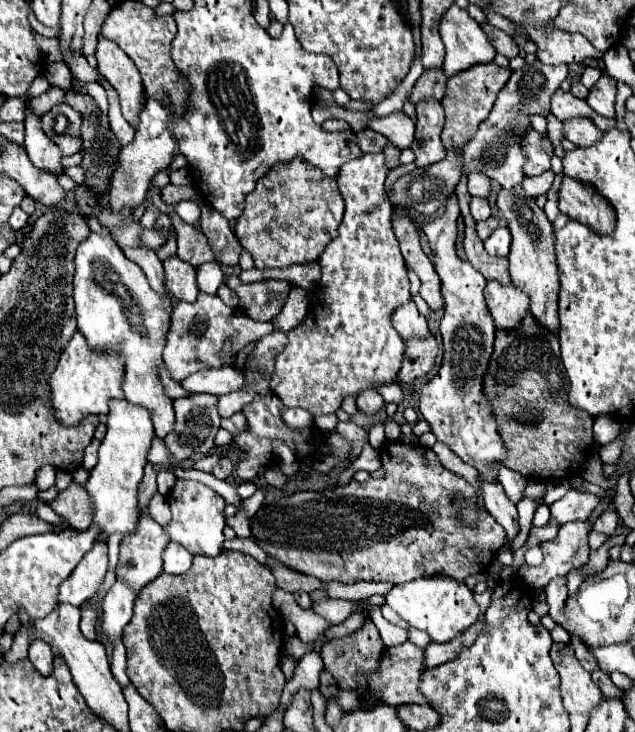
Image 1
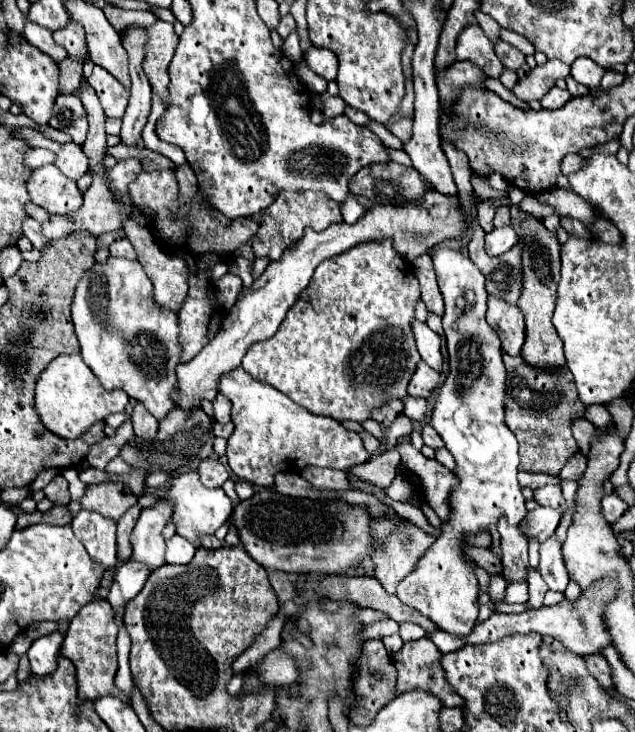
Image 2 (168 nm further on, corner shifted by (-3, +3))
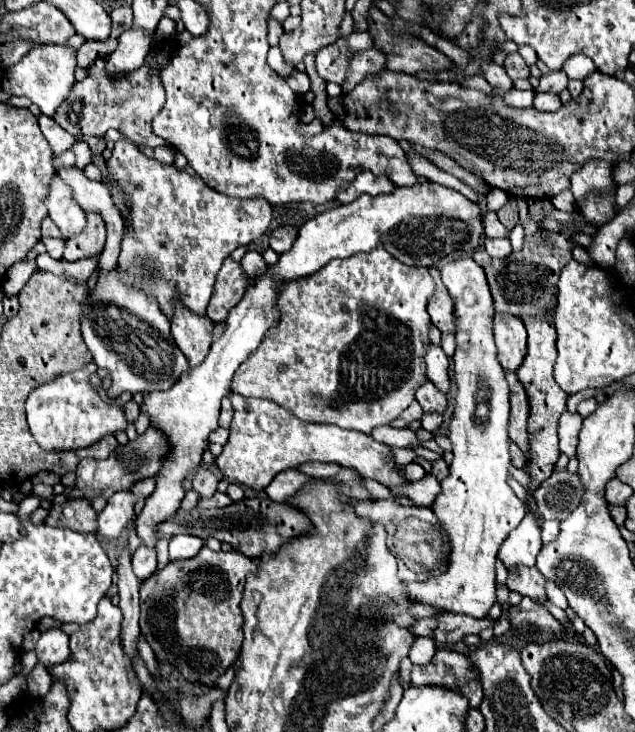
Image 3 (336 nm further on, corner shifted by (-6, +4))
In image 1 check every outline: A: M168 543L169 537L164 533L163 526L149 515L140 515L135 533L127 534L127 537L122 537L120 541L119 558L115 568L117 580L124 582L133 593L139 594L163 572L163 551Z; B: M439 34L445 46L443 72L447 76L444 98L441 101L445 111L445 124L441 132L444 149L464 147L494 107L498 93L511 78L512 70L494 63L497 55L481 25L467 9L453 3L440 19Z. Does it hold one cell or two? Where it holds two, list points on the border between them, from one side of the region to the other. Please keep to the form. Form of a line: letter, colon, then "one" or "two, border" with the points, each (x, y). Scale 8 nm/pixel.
A: one
B: two, border (493, 61), (476, 63), (447, 79)

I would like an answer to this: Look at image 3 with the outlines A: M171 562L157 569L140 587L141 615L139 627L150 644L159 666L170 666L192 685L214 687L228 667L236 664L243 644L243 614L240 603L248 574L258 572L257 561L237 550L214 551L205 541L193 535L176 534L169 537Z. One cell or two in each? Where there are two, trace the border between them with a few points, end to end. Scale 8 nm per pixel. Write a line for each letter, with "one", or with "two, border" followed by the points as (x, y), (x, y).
A: two, border (205, 545), (192, 557), (171, 561)

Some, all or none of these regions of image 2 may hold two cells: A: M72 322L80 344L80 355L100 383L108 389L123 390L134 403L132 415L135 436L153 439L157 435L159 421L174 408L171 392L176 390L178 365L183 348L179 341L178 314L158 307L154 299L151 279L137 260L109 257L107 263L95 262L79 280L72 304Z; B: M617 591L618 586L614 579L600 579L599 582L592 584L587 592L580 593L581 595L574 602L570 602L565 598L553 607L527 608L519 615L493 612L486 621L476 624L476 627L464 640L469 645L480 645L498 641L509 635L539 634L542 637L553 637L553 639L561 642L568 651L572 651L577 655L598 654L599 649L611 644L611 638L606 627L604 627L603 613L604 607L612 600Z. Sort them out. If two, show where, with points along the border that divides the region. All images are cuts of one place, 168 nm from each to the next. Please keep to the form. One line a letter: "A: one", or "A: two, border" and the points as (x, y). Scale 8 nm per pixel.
A: two, border (134, 402), (140, 400), (159, 420)
B: one

